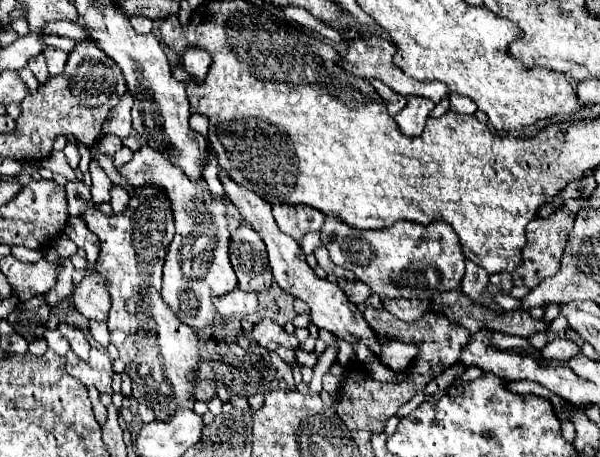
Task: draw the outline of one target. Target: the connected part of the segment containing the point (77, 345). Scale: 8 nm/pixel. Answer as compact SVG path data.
M60 323L58 325L58 331L70 341L70 347L72 347L72 351L84 361L84 359L88 359L88 351L90 351L90 343L88 343L88 339L86 339L86 335L84 335L84 331L82 329L78 329L78 327L70 327L70 325L64 325L64 323Z

